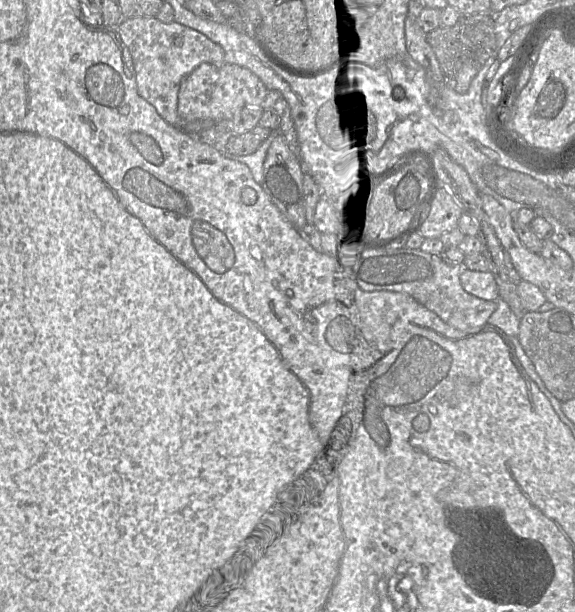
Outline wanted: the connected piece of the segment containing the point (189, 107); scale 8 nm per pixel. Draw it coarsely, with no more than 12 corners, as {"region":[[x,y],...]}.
{"region":[[202,63],[180,83],[185,124],[232,121],[244,107],[280,118],[299,156],[289,104],[247,68]]}

